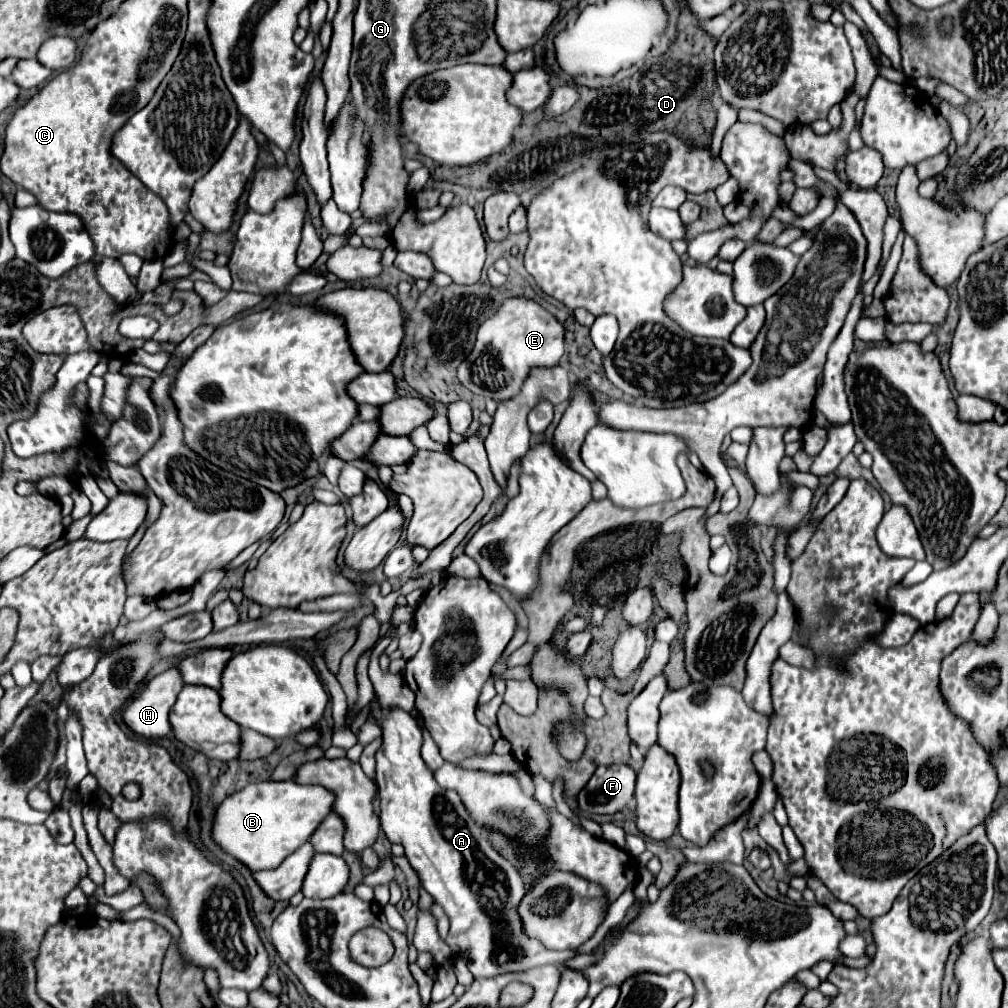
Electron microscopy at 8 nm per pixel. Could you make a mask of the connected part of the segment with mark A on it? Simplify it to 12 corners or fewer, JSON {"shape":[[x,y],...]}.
{"shape":[[371,704],[381,828],[473,976],[559,964],[519,872],[441,792],[401,708]]}

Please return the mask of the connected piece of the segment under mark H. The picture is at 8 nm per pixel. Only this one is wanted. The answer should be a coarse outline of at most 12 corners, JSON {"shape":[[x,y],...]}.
{"shape":[[175,668],[123,706],[121,722],[147,740],[171,734],[169,710],[183,682]]}

